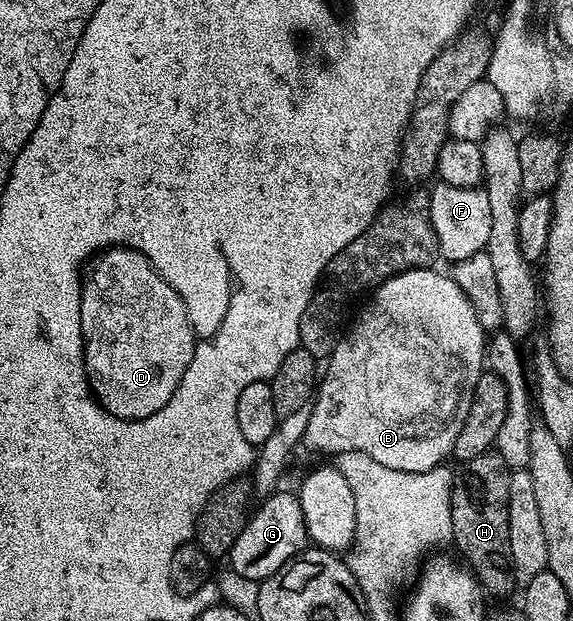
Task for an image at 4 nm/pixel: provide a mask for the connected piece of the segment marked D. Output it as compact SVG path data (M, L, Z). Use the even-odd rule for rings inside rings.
M118 245L103 250L93 262L89 264L90 272L87 270L82 280L78 318L80 342L86 357L85 378L90 379L89 390L97 406L104 408L109 415L118 419L146 419L168 405L192 361L196 340L190 314L181 293L172 289L172 285L164 281L162 274L150 264L148 257L134 248Z

